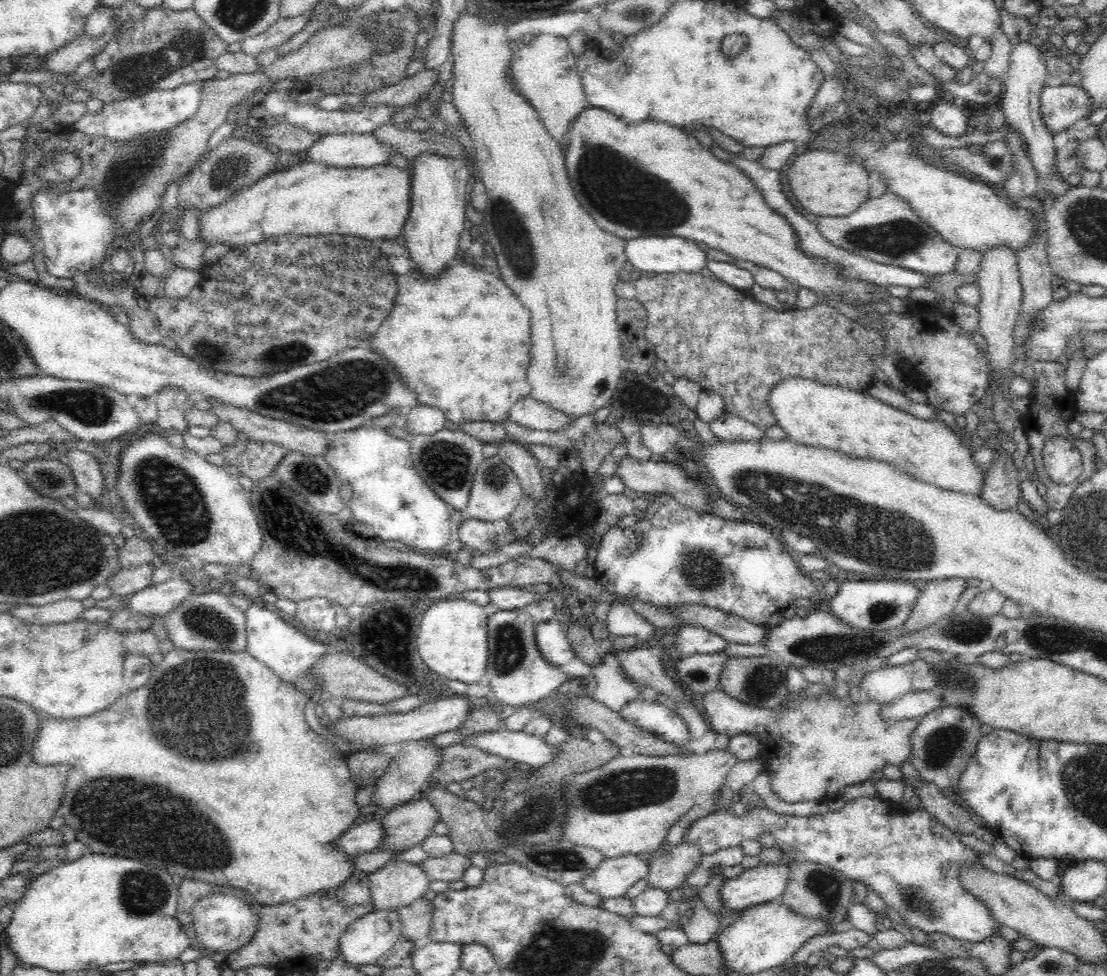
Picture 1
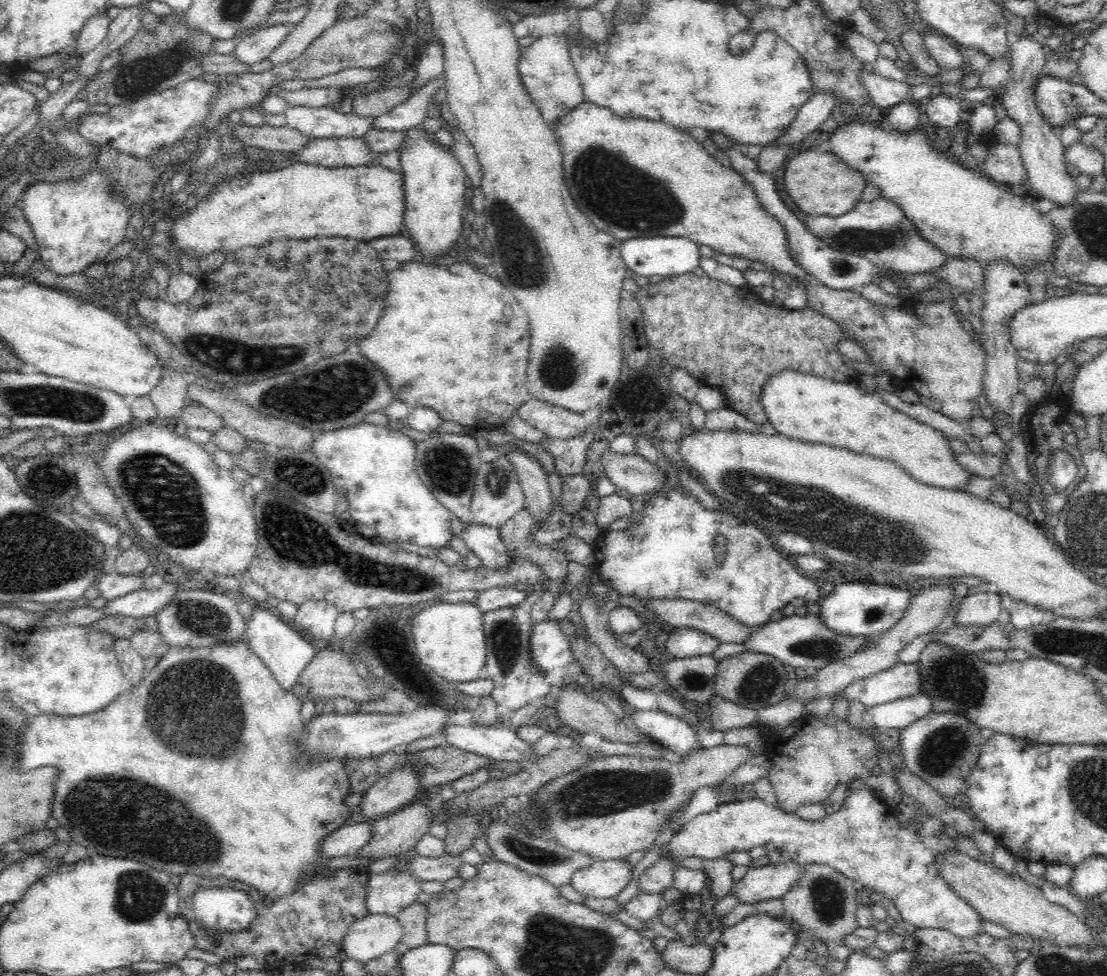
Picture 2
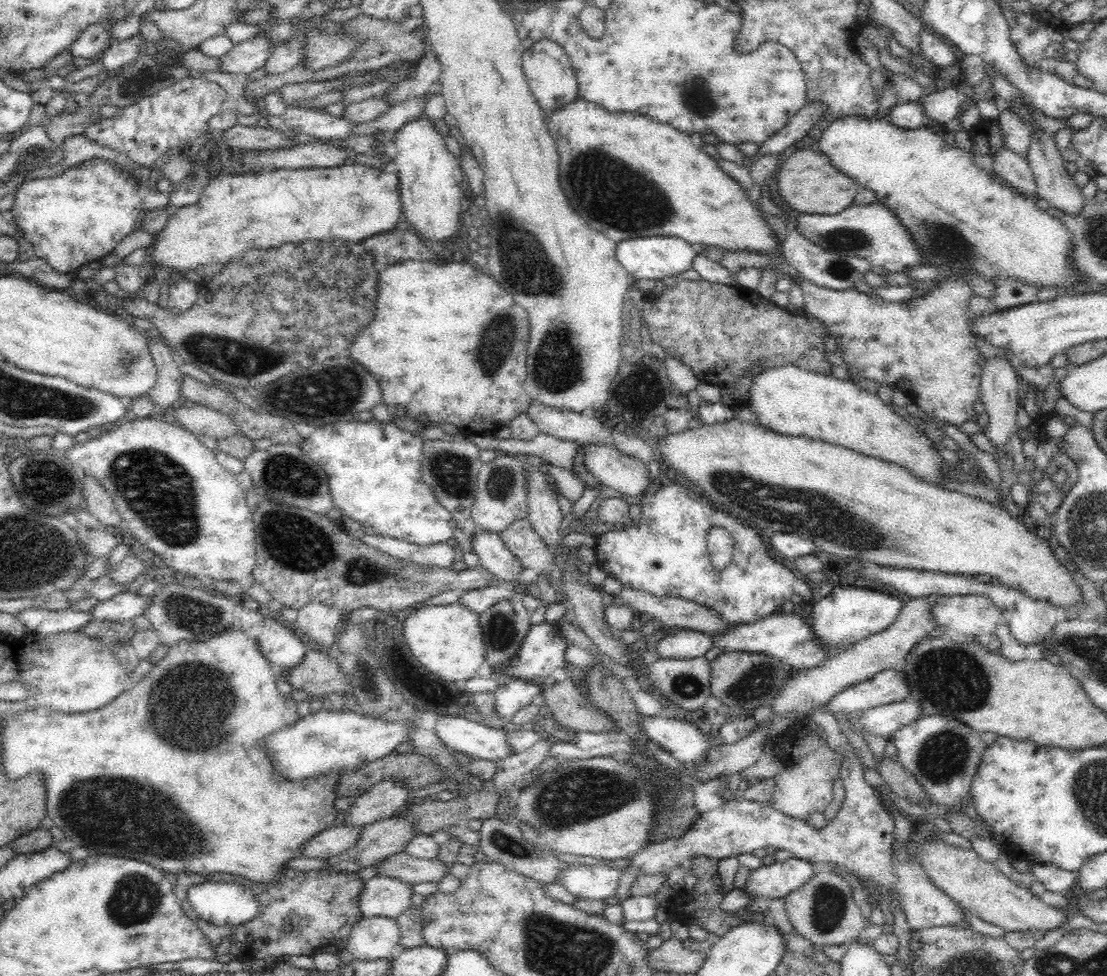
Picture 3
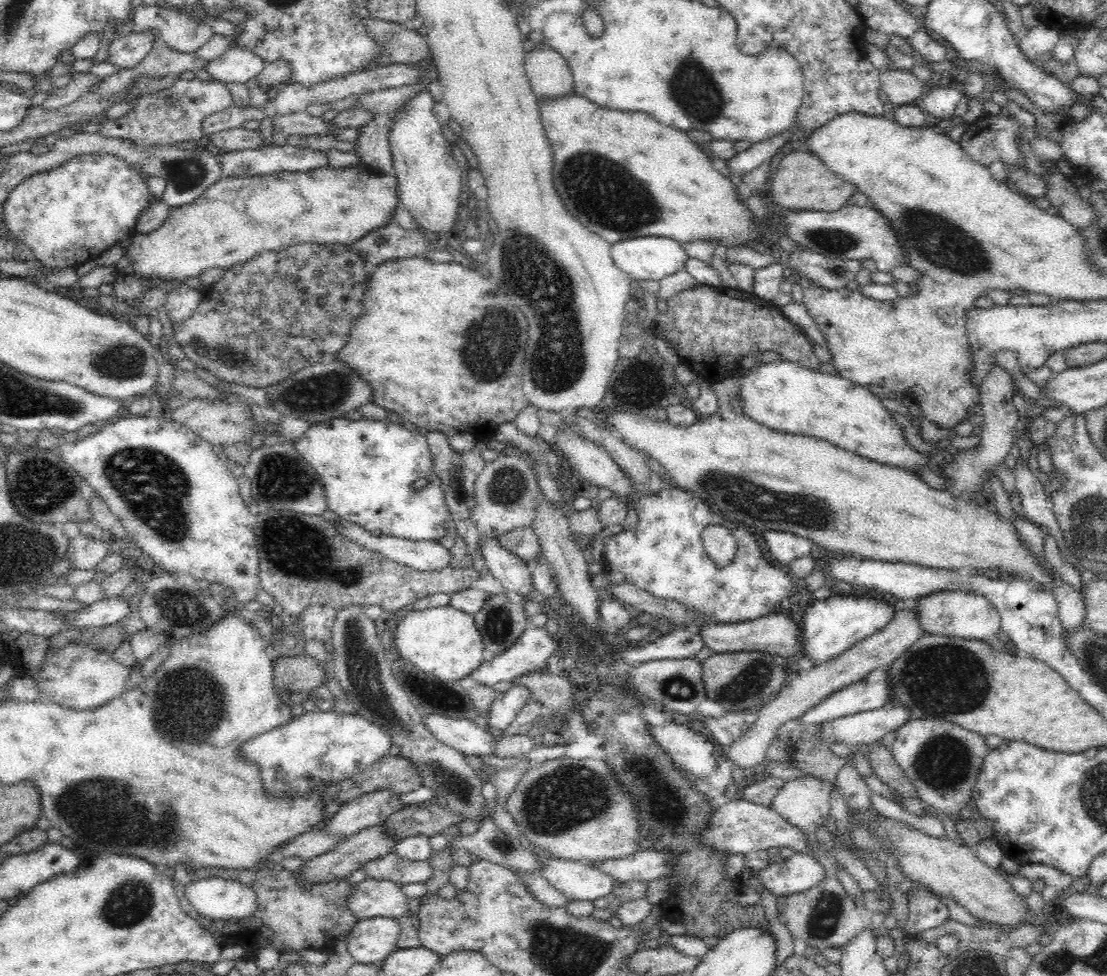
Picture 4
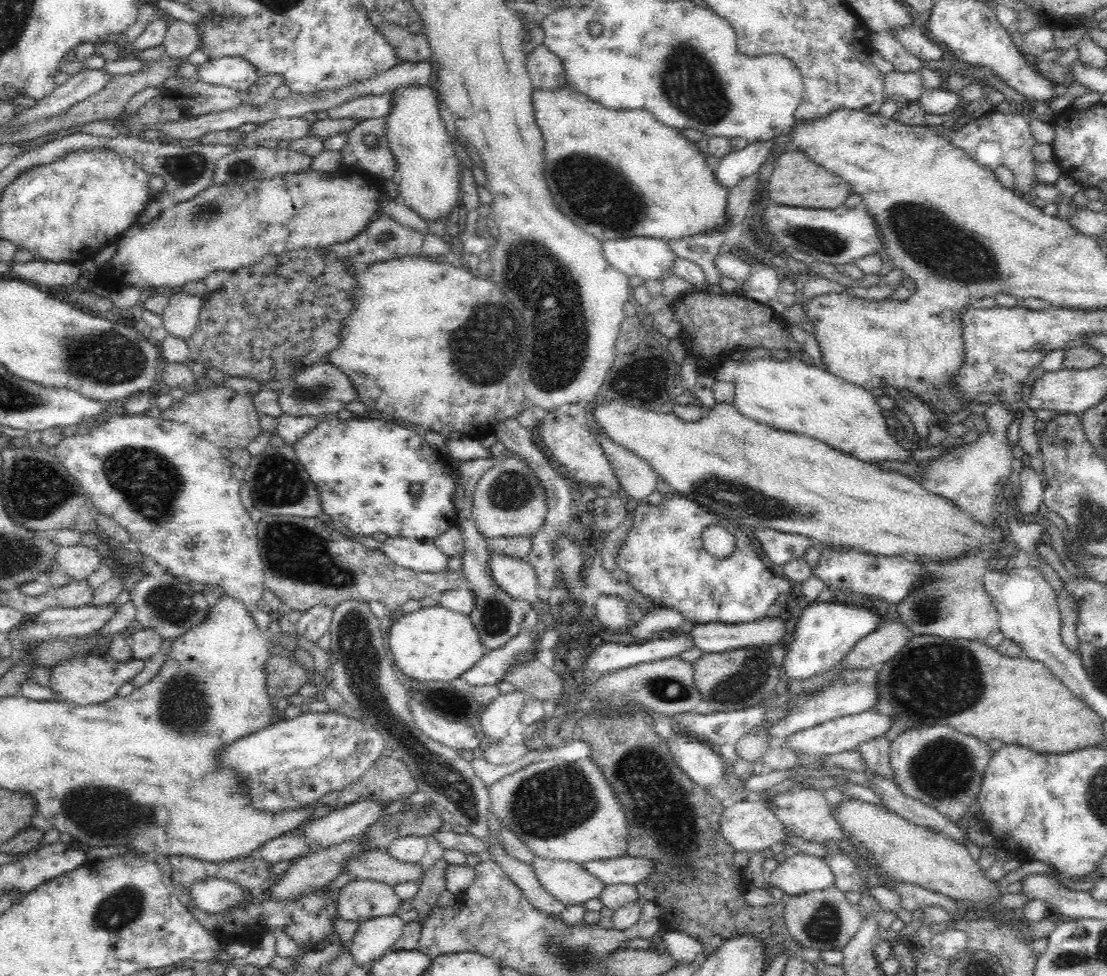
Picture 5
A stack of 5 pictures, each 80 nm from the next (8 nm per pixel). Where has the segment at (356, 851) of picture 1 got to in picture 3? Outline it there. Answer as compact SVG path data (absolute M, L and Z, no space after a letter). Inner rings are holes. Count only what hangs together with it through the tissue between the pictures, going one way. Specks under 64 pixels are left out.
M340 825L322 830L312 836L301 848L306 859L330 859L349 850L360 839L363 828L353 828L352 825Z

